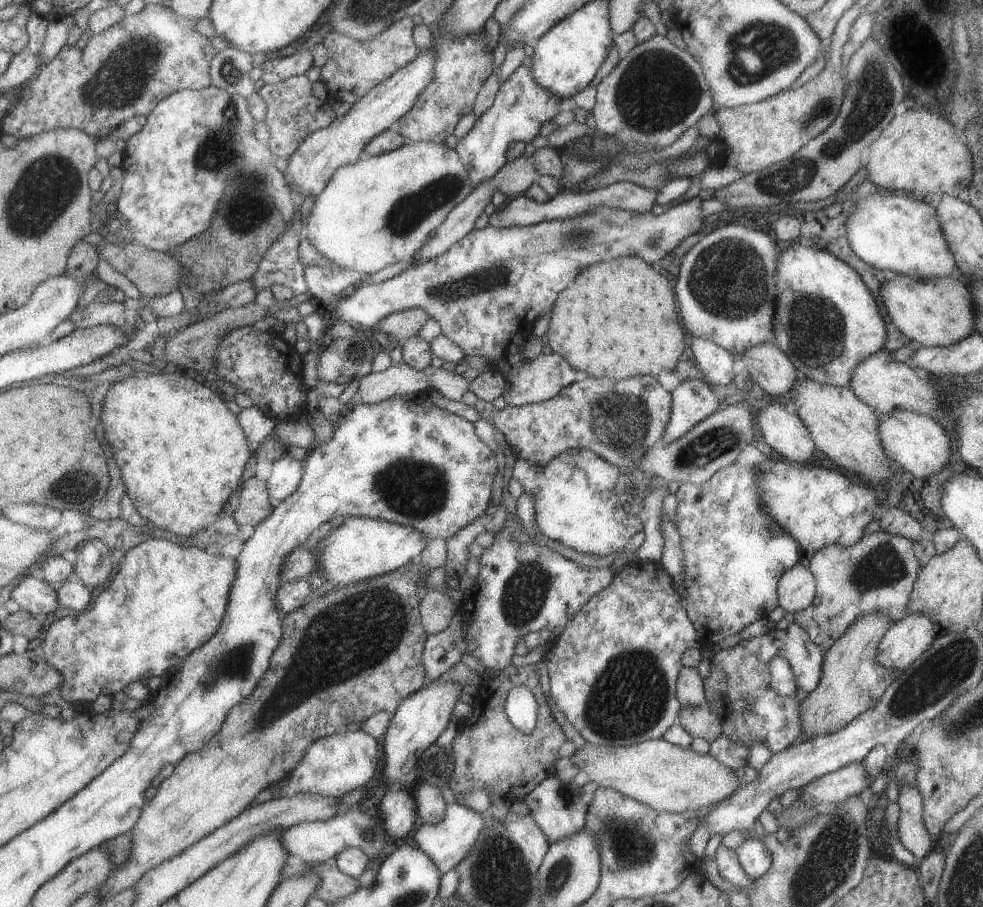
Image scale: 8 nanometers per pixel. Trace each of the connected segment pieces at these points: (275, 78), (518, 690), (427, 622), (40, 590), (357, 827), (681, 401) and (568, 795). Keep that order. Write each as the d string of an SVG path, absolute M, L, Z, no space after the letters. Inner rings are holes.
M312 50L299 51L290 56L267 59L261 65L265 84L278 83L292 76L305 75L314 65L315 55Z
M526 686L515 687L508 696L506 711L511 722L524 733L537 728L540 704L537 697Z
M429 590L422 598L422 621L429 634L434 635L447 630L456 615L459 606L446 593Z
M25 575L12 590L20 609L31 614L53 614L60 607L59 593L49 581Z
M350 808L342 816L335 815L324 821L305 821L304 823L288 828L282 834L283 846L291 855L298 856L307 864L319 864L336 856L347 847L362 848L371 861L381 860L385 845L392 842L385 828L383 819L371 818L367 812L361 812L358 808Z
M685 378L672 392L670 417L665 427L661 444L669 444L693 428L701 419L717 410L720 399L711 386L699 378Z
M555 774L546 778L531 791L529 796L524 798L523 801L527 803L530 815L543 829L551 844L572 837L584 828L587 802L583 802L583 806L575 806L577 792L577 787L572 781L569 783L563 782Z

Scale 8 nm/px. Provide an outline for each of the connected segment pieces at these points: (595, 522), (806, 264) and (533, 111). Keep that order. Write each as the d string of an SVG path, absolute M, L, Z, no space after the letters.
M571 449L562 452L540 469L534 467L532 460L518 458L511 476L520 482L524 493L534 497L540 534L546 537L549 543L561 543L577 552L605 556L615 550L621 550L633 534L642 530L640 519L627 516L623 506L619 506L620 498L611 494L611 488L615 486L619 471L615 465L610 465L590 450Z
M794 242L780 247L776 258L774 344L785 353L803 379L847 389L854 368L884 348L887 329L883 316L861 277L848 264L815 246L806 248Z
M520 66L502 85L497 95L495 104L484 112L476 122L473 130L458 141L456 149L462 158L463 164L466 164L467 170L475 186L493 178L508 162L509 147L516 142L533 142L539 135L544 135L551 125L551 120L563 111L567 106L562 102L562 98L557 96L551 90L547 90L538 83L533 74L533 66Z

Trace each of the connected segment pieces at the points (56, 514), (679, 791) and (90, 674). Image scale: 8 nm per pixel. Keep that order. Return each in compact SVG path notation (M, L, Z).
M9 504L5 508L5 516L11 516L11 520L21 520L21 524L27 524L31 528L47 528L55 530L61 524L61 510L41 506L41 504Z
M663 737L626 747L602 747L586 742L582 748L575 748L570 760L598 787L616 790L656 811L702 811L739 787L733 771L717 762L709 753L702 755L672 745Z
M149 539L132 548L121 565L117 578L97 596L90 611L55 620L44 638L43 656L64 676L58 689L64 700L71 704L95 702L101 694L117 694L131 683L146 684L149 678L163 678L167 671L178 668L181 661L219 632L229 608L231 589L238 577L236 559L164 539Z

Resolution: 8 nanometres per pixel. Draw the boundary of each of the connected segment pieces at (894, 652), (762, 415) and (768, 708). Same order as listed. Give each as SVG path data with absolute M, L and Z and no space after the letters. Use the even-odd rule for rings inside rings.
M917 613L906 614L900 621L891 623L883 633L877 645L875 660L886 669L901 670L908 667L920 654L927 650L933 639L940 633L925 615Z
M770 404L758 414L763 440L784 459L799 465L816 462L818 453L807 427L780 404Z
M792 622L785 631L774 628L761 636L741 639L734 647L720 649L713 653L709 660L709 676L702 680L704 704L714 715L719 714L722 728L720 734L746 749L749 749L752 742L759 742L765 745L771 754L791 745L801 734L798 704L819 682L824 664L824 650L817 646L797 623ZM775 656L784 658L789 663L791 674L794 676L795 690L790 697L778 695L775 688L770 685L768 662Z

